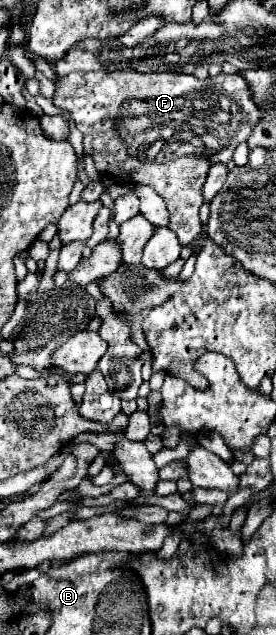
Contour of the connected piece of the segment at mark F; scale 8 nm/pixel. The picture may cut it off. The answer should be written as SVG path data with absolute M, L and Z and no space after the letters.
M117 69L117 71L95 71L95 73L69 73L67 77L59 77L57 81L57 91L55 91L55 105L61 107L63 111L69 111L75 119L75 127L83 133L83 145L85 145L85 153L93 157L95 161L95 169L103 175L111 175L119 181L133 181L133 183L141 183L141 185L149 185L157 191L159 197L163 197L167 211L169 211L169 223L167 227L171 231L175 231L175 235L179 237L181 245L189 245L195 237L199 237L199 233L203 231L201 221L199 221L199 207L203 205L203 195L201 195L201 187L207 179L209 169L215 163L229 163L233 157L233 151L239 143L247 141L249 133L251 133L251 125L255 125L255 121L259 121L259 109L257 105L251 101L251 91L247 89L247 83L243 81L243 77L239 73L233 75L217 75L217 77L207 77L207 79L197 79L195 75L187 75L187 73L137 73L137 71L125 71L125 69Z

